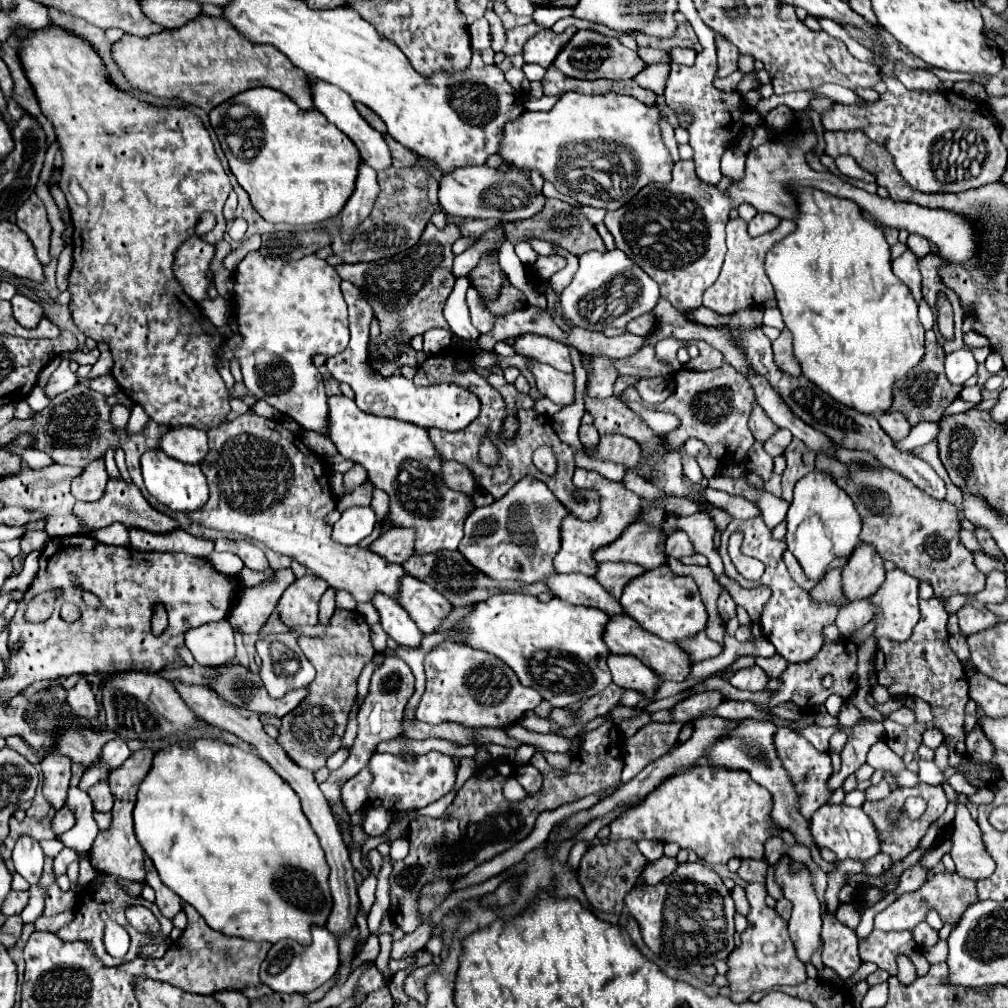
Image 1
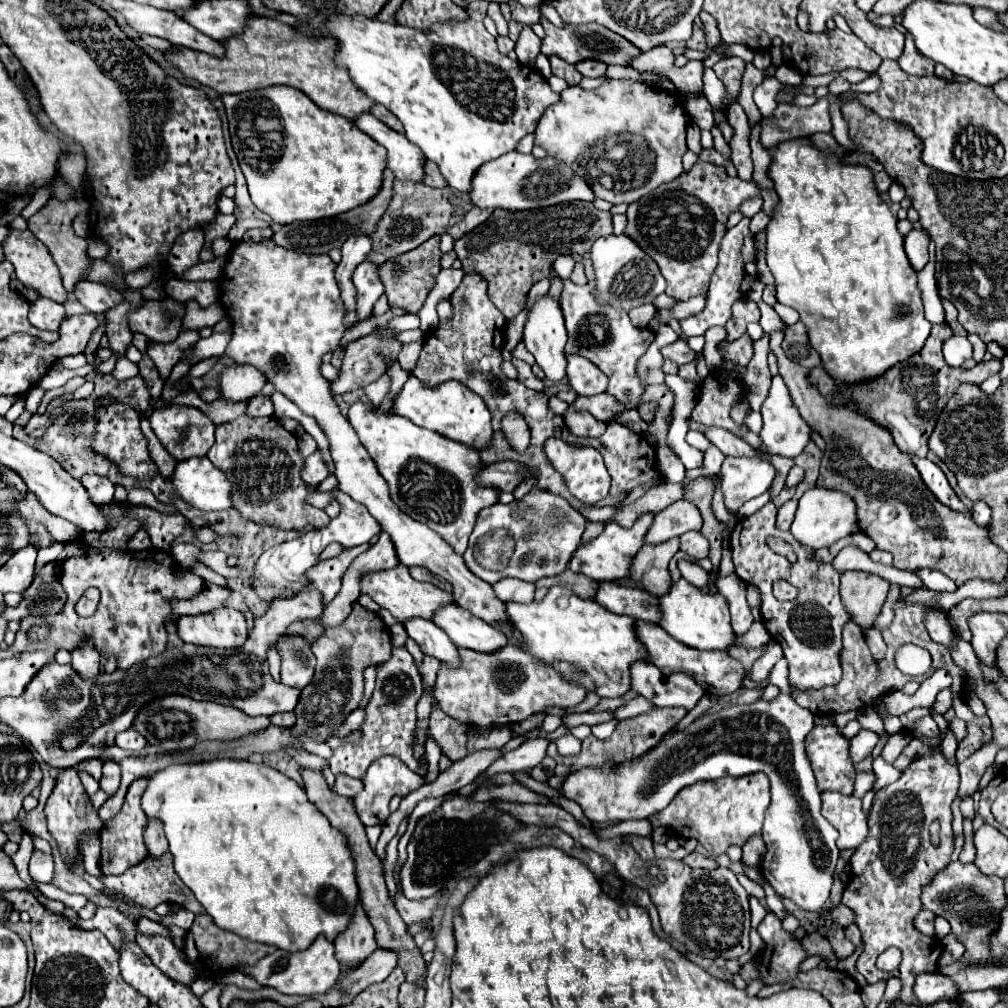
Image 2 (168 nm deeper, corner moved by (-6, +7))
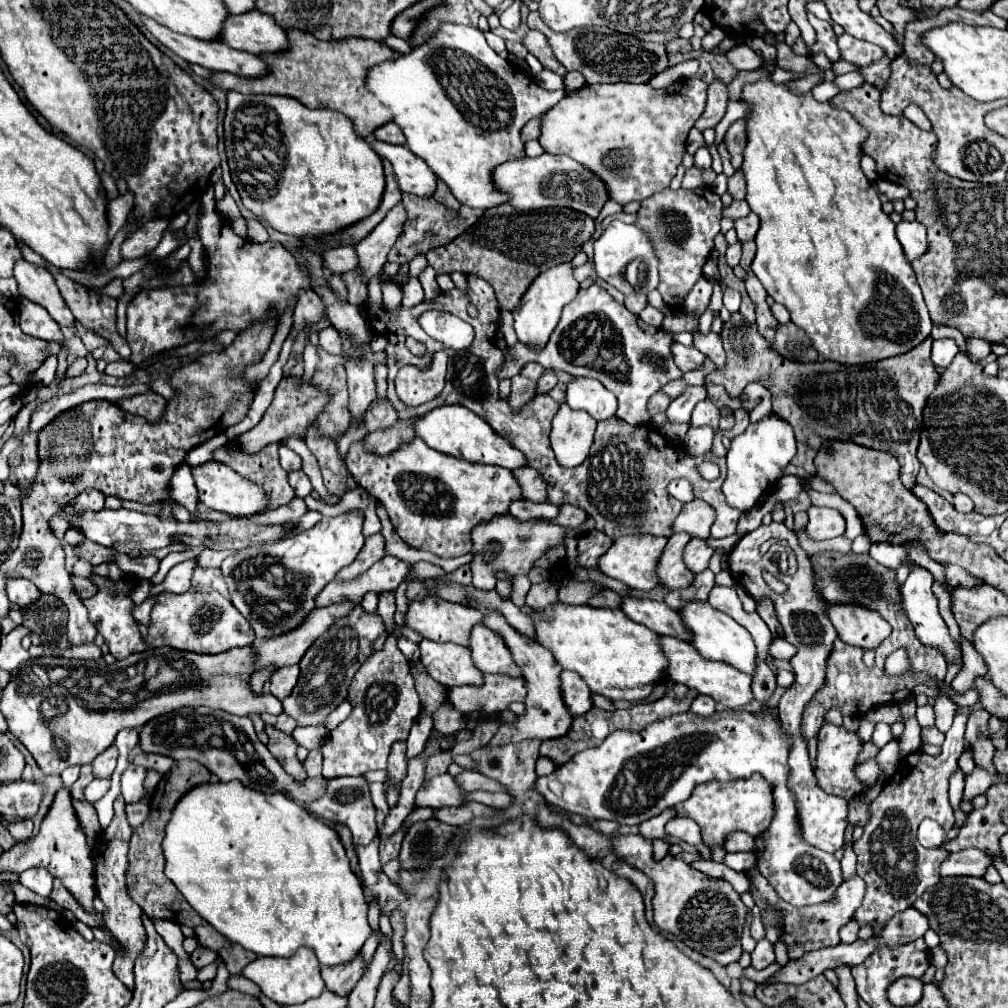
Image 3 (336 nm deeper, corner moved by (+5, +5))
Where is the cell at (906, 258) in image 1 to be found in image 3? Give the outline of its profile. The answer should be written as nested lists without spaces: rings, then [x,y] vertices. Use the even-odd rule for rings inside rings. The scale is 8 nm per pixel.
[[[901,220],[897,224],[897,238],[905,250],[905,256],[909,262],[919,258],[927,250],[927,238],[925,238],[925,226],[917,220],[907,222]]]

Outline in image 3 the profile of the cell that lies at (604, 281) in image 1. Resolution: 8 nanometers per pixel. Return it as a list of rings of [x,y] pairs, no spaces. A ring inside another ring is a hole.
[[[613,220],[605,228],[601,238],[595,240],[593,264],[595,264],[595,276],[599,276],[601,280],[605,280],[623,294],[631,292],[649,294],[659,284],[659,274],[657,274],[659,258],[655,254],[649,234],[645,230],[639,230],[639,226],[635,224],[623,224],[619,220]]]

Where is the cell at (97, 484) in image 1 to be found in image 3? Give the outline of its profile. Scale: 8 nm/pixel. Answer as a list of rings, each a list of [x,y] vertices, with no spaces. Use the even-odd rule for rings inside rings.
[[[85,490],[83,494],[79,494],[79,498],[75,498],[75,512],[85,512],[85,510],[93,510],[99,512],[103,508],[105,496],[99,494],[99,490]]]

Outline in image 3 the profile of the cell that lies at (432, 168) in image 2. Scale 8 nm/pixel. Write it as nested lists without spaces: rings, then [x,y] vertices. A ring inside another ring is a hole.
[[[439,180],[439,184],[437,184],[437,192],[435,192],[435,196],[433,196],[437,202],[441,202],[443,206],[447,206],[447,208],[451,208],[451,210],[459,210],[461,208],[461,202],[451,194],[451,190],[449,190],[449,186],[447,184],[443,184],[441,180]]]

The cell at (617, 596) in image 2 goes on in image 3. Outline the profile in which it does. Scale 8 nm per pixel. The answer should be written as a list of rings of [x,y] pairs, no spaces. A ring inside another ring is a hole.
[[[623,598],[621,610],[635,622],[651,628],[661,636],[675,636],[679,640],[689,642],[691,630],[683,624],[679,612],[669,608],[665,602],[643,600],[643,598]]]

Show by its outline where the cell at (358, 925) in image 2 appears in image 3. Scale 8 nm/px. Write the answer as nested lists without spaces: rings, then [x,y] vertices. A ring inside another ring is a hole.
[[[355,958],[355,962],[351,962],[351,966],[335,966],[335,970],[331,968],[321,968],[321,978],[325,980],[325,988],[337,996],[349,996],[351,990],[355,988],[355,984],[361,980],[363,976],[363,958]]]

